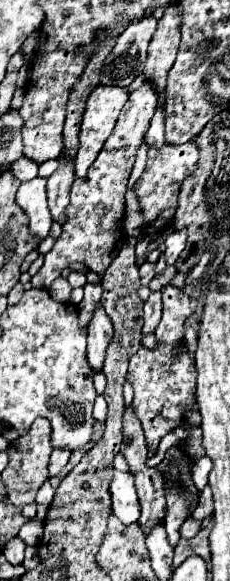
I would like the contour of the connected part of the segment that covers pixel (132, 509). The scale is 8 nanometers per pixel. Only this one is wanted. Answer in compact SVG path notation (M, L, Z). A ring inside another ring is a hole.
M115 470L111 478L111 510L123 524L133 524L139 520L139 500L129 472Z

